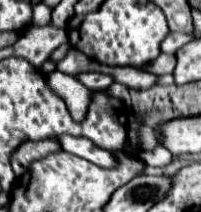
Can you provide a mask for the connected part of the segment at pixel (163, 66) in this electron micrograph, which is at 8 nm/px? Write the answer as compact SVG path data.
M162 53L158 59L154 59L152 63L144 65L144 69L156 73L156 75L168 75L174 71L174 55L166 55Z

